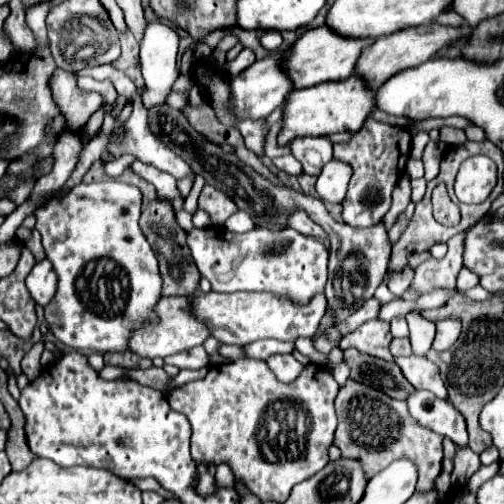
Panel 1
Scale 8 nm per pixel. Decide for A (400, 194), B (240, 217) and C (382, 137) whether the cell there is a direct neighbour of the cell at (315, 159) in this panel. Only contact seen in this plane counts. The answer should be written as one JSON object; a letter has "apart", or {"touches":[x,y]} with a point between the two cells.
{"A":"apart","B":"apart","C":{"touches":[332,150]}}

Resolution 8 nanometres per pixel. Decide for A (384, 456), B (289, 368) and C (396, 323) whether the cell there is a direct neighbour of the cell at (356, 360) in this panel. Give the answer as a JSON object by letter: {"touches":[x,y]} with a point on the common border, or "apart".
{"A":{"touches":[376,389]},"B":"apart","C":"apart"}

